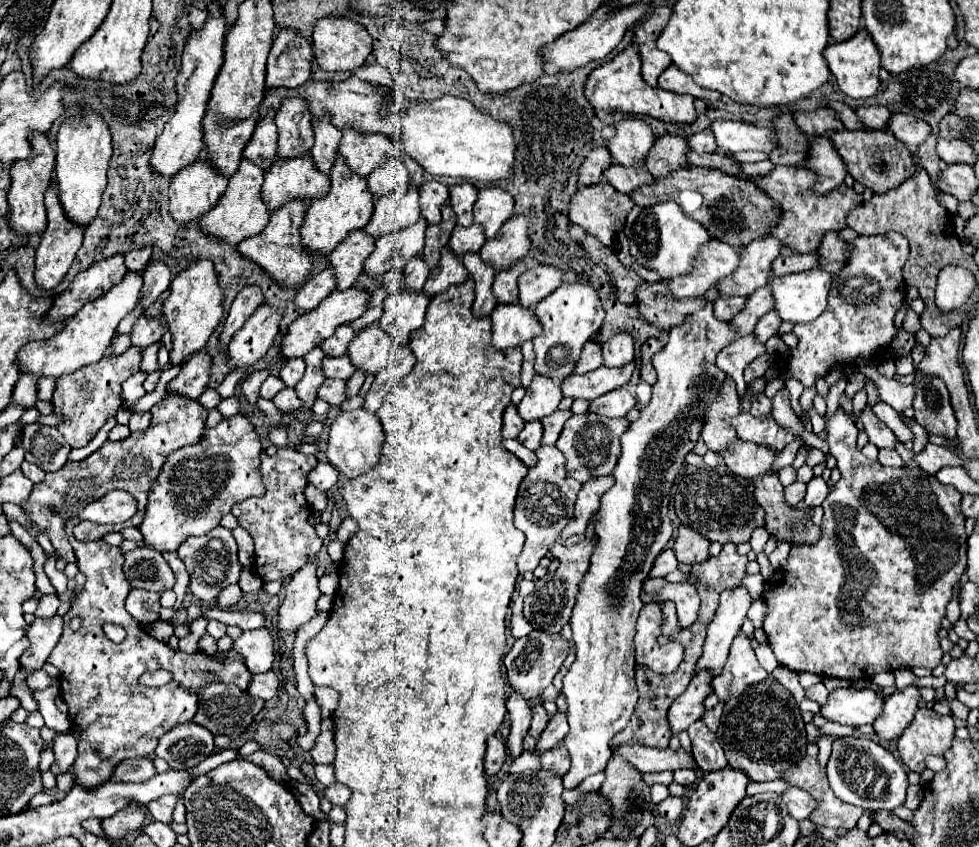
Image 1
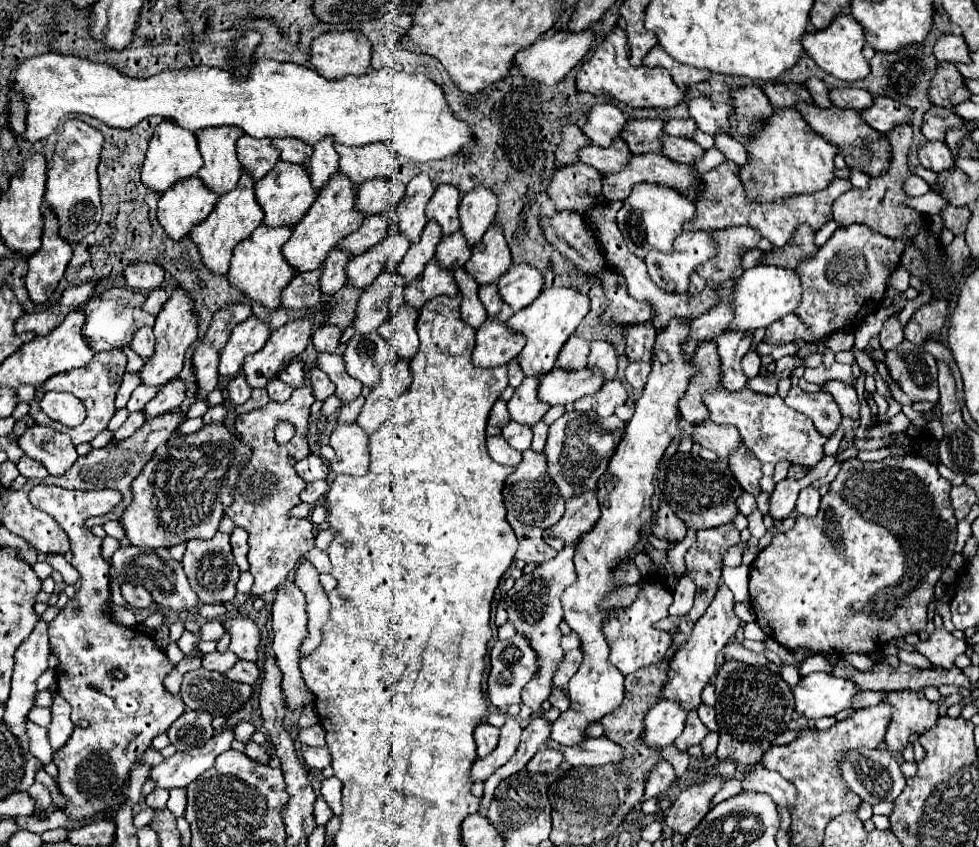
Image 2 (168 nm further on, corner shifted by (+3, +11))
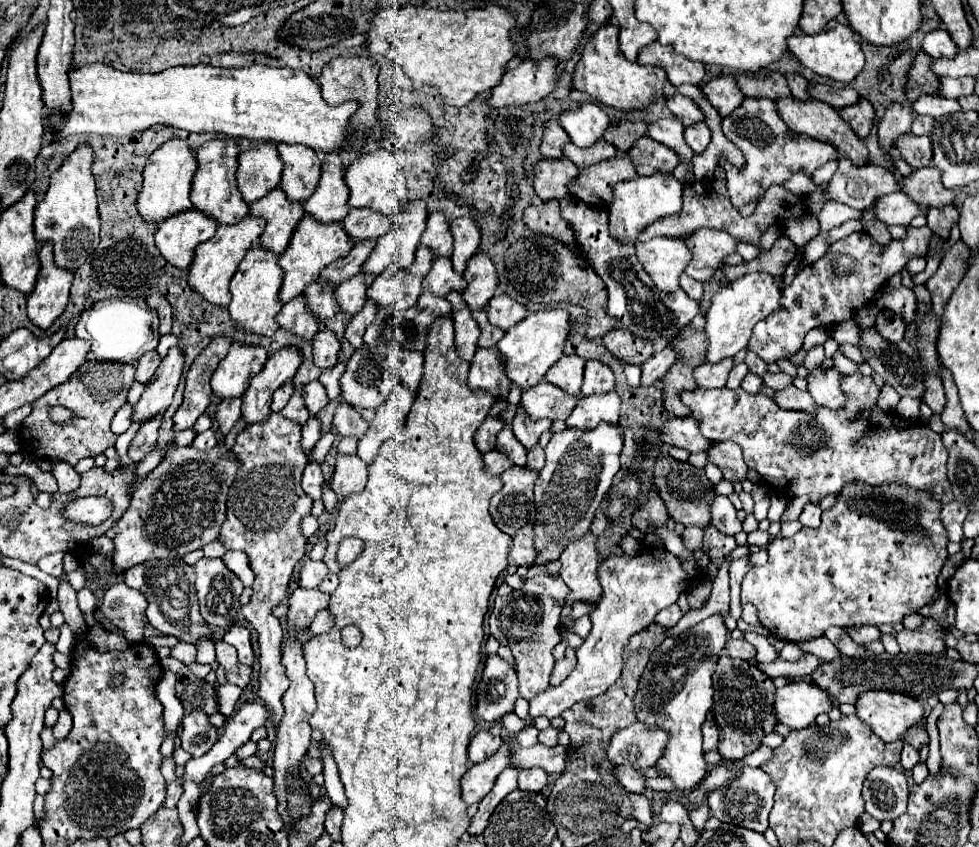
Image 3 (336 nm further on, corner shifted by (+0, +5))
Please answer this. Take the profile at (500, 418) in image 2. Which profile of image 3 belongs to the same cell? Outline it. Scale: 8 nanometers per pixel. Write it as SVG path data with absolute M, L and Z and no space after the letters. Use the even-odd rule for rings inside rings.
M487 417L481 427L477 429L475 433L475 447L481 451L481 453L487 453L491 449L495 449L495 439L497 439L497 433L505 427L505 423L499 419L499 417Z

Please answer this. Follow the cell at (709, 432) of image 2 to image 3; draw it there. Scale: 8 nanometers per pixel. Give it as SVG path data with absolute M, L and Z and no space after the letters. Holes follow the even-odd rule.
M671 417L659 433L659 439L665 445L675 445L675 447L683 447L691 453L697 451L707 451L707 447L711 445L709 439L705 439L699 431L699 421L695 421L693 417Z

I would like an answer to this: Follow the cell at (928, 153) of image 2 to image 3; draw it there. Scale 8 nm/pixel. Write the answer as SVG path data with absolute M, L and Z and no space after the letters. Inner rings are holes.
M911 133L899 135L893 143L901 157L911 165L911 167L927 167L931 163L931 139L929 137L917 137Z

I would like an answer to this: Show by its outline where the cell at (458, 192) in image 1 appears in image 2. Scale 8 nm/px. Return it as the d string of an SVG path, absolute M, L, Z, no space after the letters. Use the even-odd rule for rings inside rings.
M440 185L426 207L426 217L430 219L434 217L444 233L458 231L460 229L460 217L458 217L460 197L462 193L458 191L458 187Z

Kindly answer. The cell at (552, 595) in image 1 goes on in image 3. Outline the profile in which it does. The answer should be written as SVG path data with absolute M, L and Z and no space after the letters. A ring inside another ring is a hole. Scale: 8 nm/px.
M537 575L533 579L529 579L523 589L517 589L513 593L509 593L507 597L497 597L493 611L489 615L489 635L495 637L501 645L507 645L513 651L515 657L515 671L517 671L517 679L519 679L519 693L529 701L533 695L545 691L549 687L549 677L555 665L555 659L551 655L553 647L561 641L561 605L567 599L567 585L559 579L559 577L547 577L547 575Z

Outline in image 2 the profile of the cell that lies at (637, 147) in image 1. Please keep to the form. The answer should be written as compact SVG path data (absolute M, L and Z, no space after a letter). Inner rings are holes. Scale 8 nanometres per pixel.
M594 105L586 117L586 125L582 131L594 145L608 147L612 145L614 137L620 137L620 129L622 125L626 125L626 121L628 115L616 105Z

